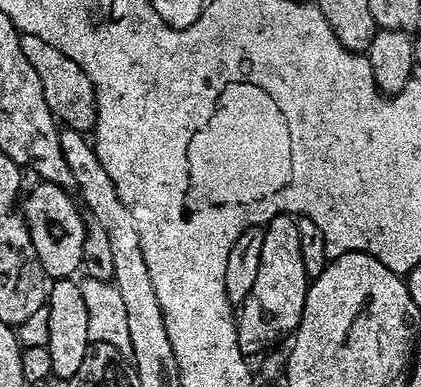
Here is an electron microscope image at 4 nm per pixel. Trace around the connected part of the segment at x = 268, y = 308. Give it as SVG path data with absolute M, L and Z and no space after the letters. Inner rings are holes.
M290 215L274 217L263 229L263 238L265 247L261 251L261 271L257 271L257 283L237 313L241 351L248 359L274 350L278 341L286 337L288 340L294 334L303 318L309 288L296 218Z

